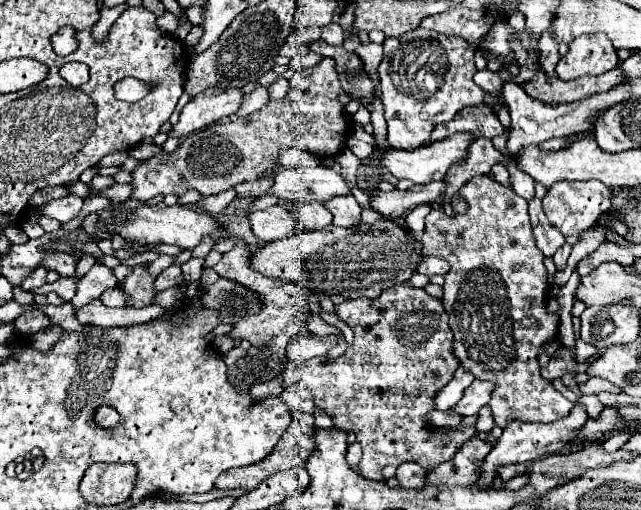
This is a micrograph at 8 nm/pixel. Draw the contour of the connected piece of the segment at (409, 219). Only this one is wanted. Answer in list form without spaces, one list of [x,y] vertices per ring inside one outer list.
[[[426,204],[426,206],[418,206],[414,208],[408,216],[406,216],[406,226],[408,230],[416,236],[416,238],[422,238],[422,232],[424,232],[424,218],[426,214],[432,210],[432,204]]]

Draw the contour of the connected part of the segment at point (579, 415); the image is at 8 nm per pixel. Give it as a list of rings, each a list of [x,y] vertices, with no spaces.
[[[574,402],[574,408],[572,412],[568,412],[568,416],[556,420],[556,422],[550,422],[550,424],[542,424],[542,422],[518,422],[518,420],[512,420],[512,424],[508,424],[498,440],[498,444],[492,448],[492,452],[486,456],[484,460],[484,472],[478,480],[478,488],[484,490],[484,486],[492,484],[494,482],[494,476],[496,476],[496,470],[504,464],[526,464],[526,462],[534,462],[538,458],[544,458],[544,456],[550,456],[550,454],[556,454],[560,452],[572,438],[574,434],[578,432],[578,428],[582,428],[588,420],[588,414],[586,414],[586,406],[582,402]]]

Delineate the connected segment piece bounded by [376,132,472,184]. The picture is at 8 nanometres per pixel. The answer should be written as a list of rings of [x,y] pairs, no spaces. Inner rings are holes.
[[[462,132],[462,134],[452,134],[446,140],[434,142],[430,146],[420,146],[416,150],[386,150],[376,164],[384,168],[386,174],[392,174],[396,180],[408,178],[414,184],[430,184],[430,180],[442,180],[448,172],[448,168],[452,166],[452,162],[462,162],[468,154],[468,146],[472,144],[472,136]]]

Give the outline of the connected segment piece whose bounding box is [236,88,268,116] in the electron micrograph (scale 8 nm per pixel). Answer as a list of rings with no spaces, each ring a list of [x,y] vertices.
[[[256,88],[252,94],[248,94],[244,98],[244,104],[240,106],[240,112],[236,112],[236,116],[248,116],[248,114],[260,110],[266,102],[268,102],[268,90],[266,88]]]

